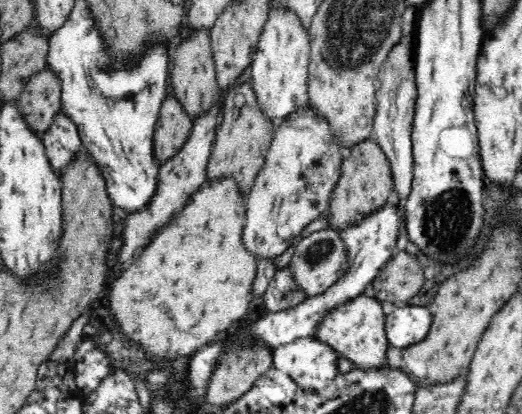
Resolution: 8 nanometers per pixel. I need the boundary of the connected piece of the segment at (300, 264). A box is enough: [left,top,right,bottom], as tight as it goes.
[289,227,349,295]

